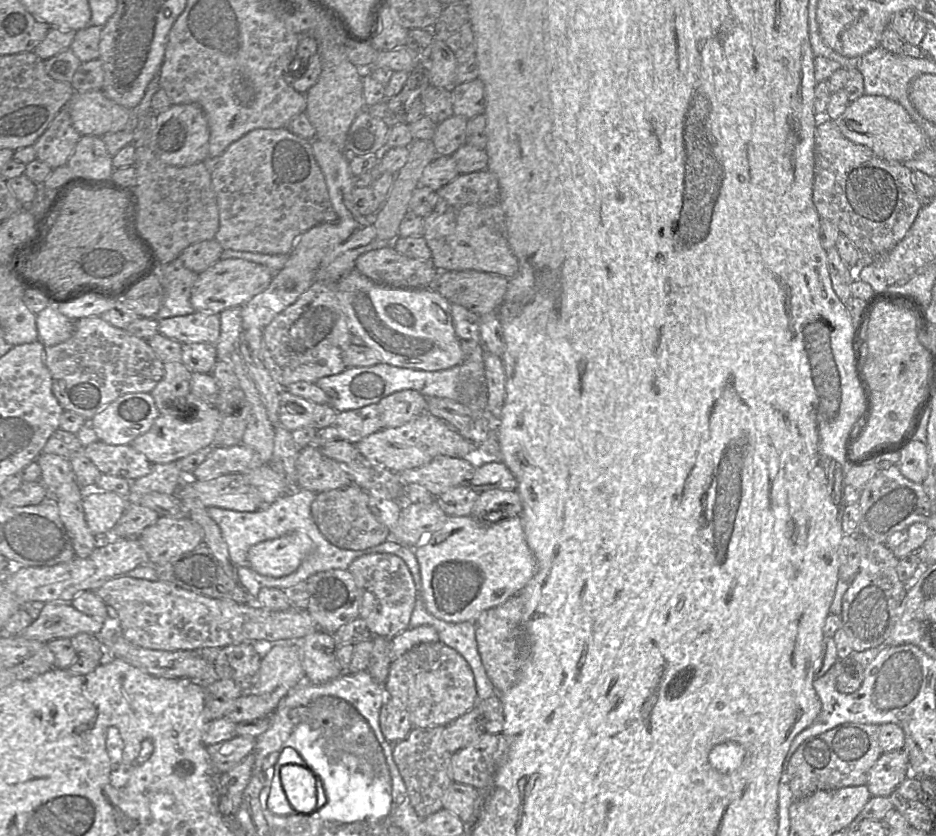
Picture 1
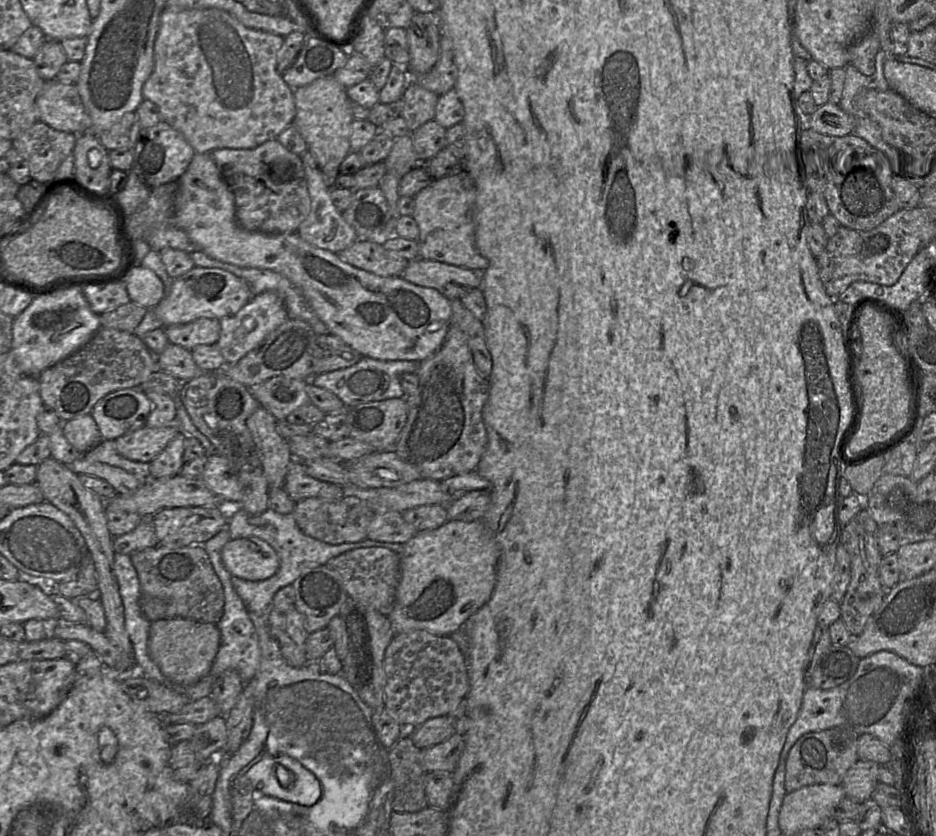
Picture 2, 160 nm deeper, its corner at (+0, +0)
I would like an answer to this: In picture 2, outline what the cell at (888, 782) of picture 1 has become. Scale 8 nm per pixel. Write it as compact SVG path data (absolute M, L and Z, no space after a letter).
M859 760L846 773L841 786L844 788L846 797L857 802L871 799L872 792L878 783L880 764Z

